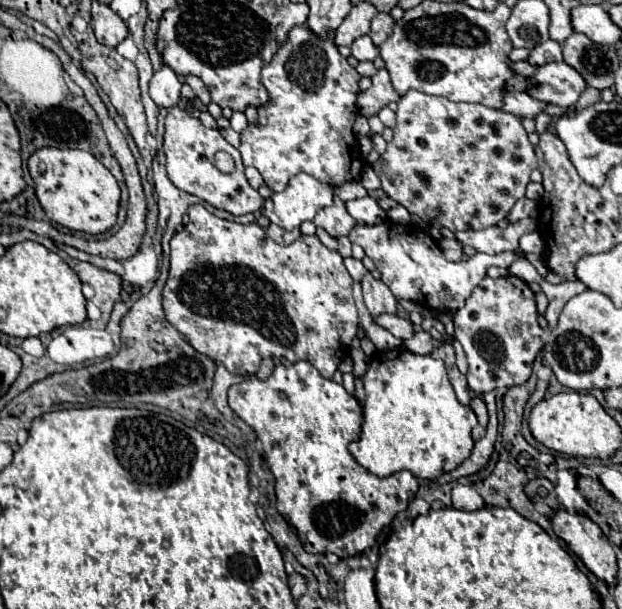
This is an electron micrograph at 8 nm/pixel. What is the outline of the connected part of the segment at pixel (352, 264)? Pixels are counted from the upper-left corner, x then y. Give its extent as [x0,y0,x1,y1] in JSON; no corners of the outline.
[344,257,366,281]

